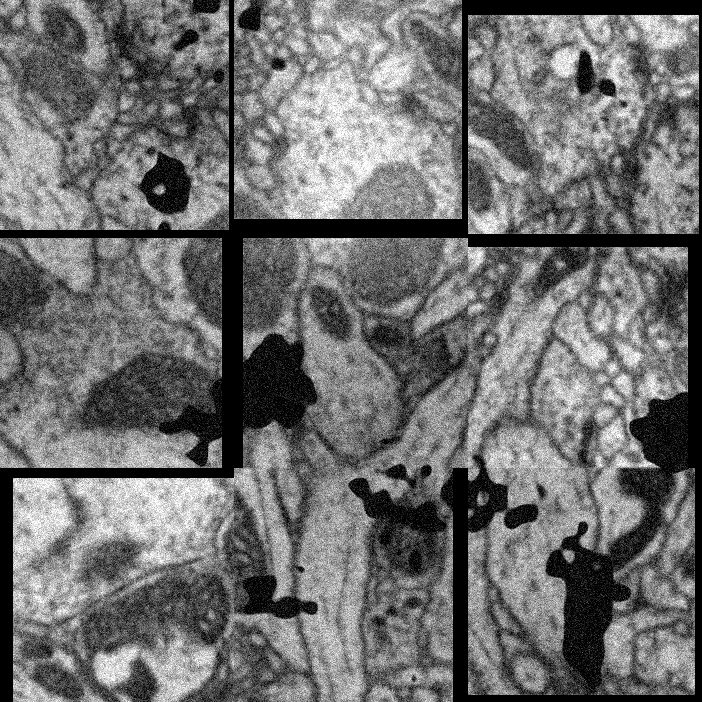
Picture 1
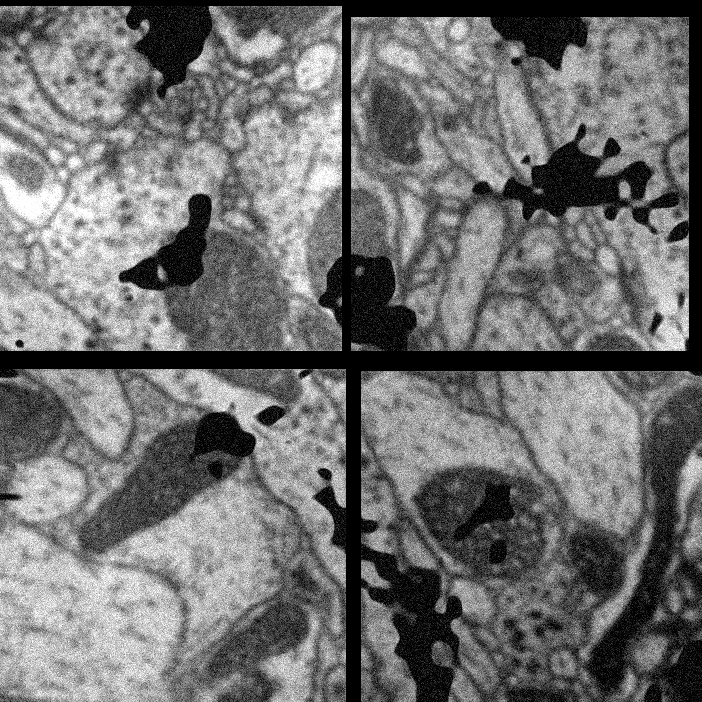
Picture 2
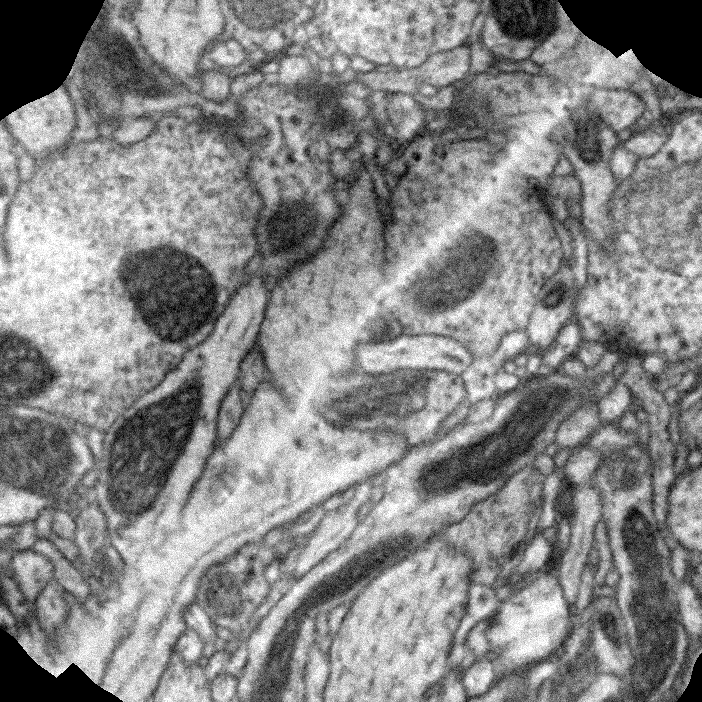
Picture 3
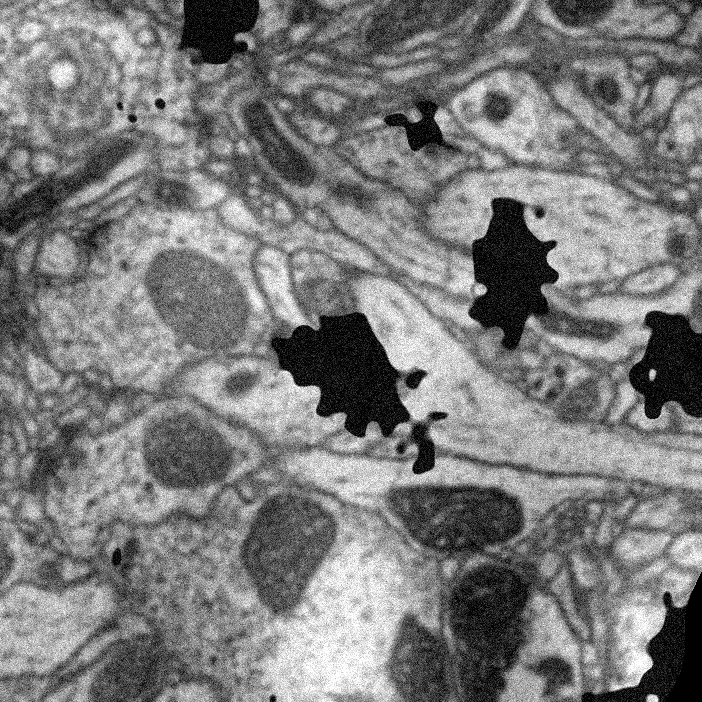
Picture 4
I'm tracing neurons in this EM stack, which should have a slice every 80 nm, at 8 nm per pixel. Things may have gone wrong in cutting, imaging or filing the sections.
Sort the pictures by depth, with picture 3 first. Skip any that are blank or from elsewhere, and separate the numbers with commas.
3, 4, 1, 2

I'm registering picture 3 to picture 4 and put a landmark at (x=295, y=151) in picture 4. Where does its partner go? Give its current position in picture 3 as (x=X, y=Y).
(x=558, y=414)

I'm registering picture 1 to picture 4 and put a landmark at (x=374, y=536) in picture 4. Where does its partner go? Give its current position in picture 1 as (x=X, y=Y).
(x=218, y=483)

